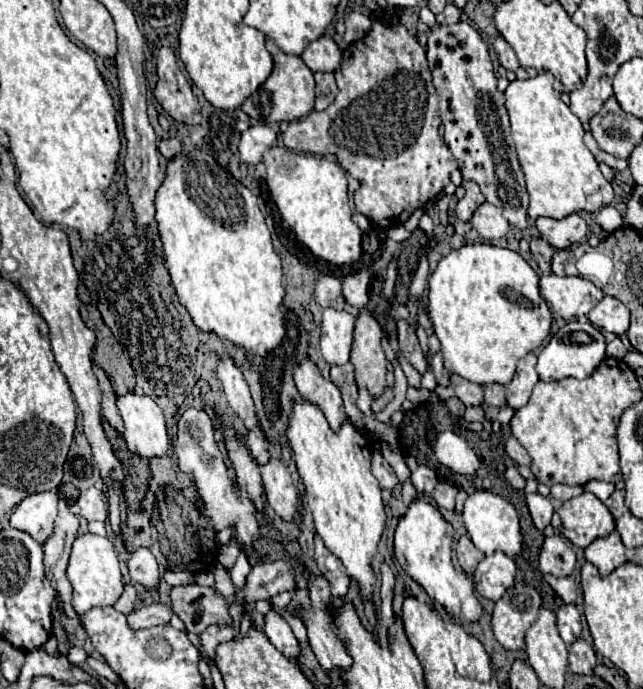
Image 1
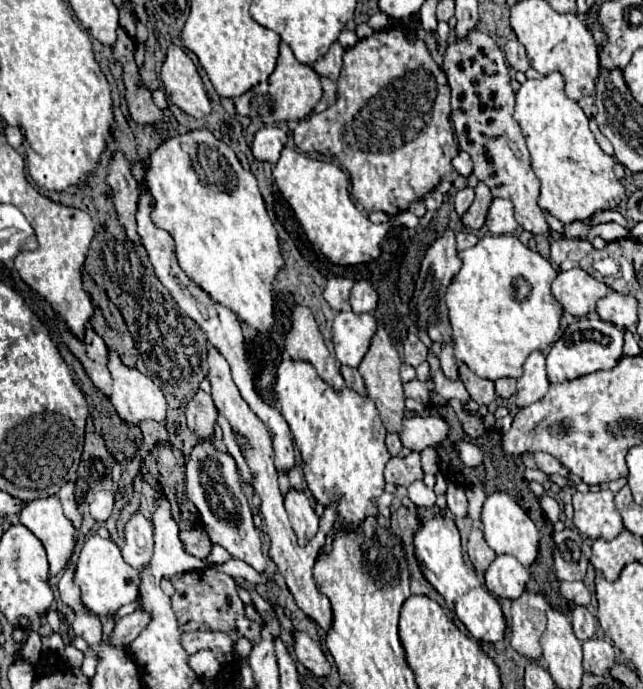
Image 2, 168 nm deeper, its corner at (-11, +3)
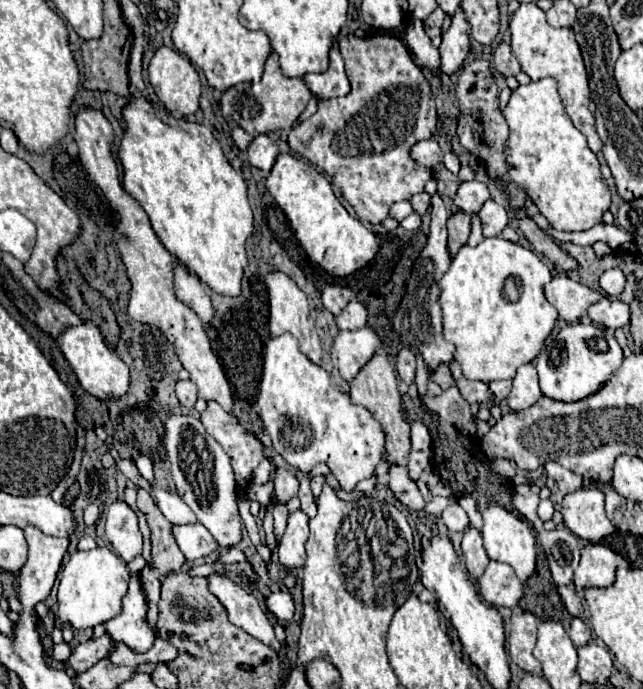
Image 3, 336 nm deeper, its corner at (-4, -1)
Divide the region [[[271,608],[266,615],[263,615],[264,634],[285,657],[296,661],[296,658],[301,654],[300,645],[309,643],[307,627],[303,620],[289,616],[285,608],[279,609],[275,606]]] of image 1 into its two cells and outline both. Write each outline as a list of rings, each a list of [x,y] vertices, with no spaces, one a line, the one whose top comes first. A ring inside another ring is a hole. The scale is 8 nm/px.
[[[275,606],[271,608],[266,615],[263,615],[264,634],[266,634],[270,643],[272,643],[278,651],[282,652],[285,657],[296,661],[296,658],[301,654],[301,643],[296,640],[289,621],[277,611]]]
[[[277,608],[277,611],[280,614],[282,614],[282,616],[289,621],[291,628],[293,628],[293,632],[296,637],[296,640],[298,642],[300,642],[301,644],[302,643],[309,643],[309,641],[307,640],[308,639],[307,627],[305,627],[303,620],[293,618],[293,616],[289,616],[289,614],[287,614],[287,610],[285,608],[284,609]]]

